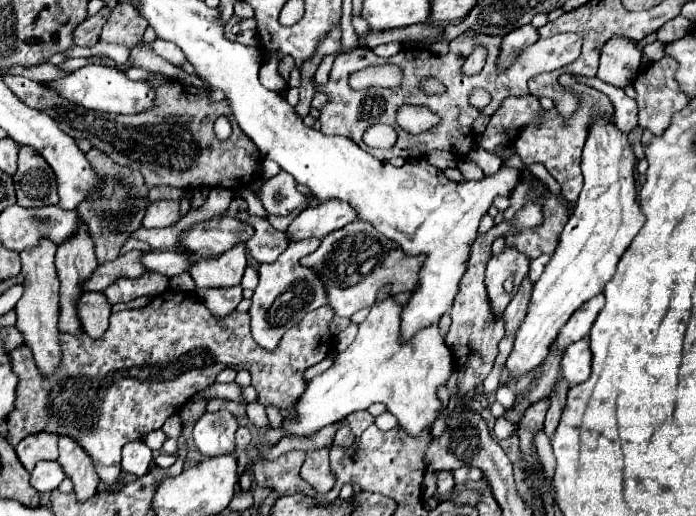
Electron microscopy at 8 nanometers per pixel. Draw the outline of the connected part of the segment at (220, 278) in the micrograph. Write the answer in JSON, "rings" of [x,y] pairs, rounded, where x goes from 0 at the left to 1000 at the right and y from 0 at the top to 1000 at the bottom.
{"rings":[[[346,469],[346,477],[326,484],[315,500],[283,504],[283,516],[274,523],[274,539],[280,543],[283,558],[332,558],[346,550],[352,516],[352,469]]]}

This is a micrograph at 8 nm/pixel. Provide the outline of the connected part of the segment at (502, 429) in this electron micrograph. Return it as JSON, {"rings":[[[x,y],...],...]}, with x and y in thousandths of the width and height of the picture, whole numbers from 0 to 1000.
{"rings":[[[723,806],[720,810],[714,810],[711,814],[711,829],[708,829],[708,845],[711,845],[711,853],[726,853],[726,849],[731,849],[737,837],[740,837],[740,822],[737,818],[731,818],[731,814],[726,814]]]}

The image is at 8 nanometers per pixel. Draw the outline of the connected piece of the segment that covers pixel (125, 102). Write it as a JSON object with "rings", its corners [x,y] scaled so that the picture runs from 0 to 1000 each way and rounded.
{"rings":[[[119,128],[96,147],[73,155],[65,163],[70,174],[82,178],[102,202],[119,205],[125,213],[148,213],[165,221],[191,221],[220,205],[220,174],[208,159],[191,159],[180,147],[177,136],[154,128]]]}

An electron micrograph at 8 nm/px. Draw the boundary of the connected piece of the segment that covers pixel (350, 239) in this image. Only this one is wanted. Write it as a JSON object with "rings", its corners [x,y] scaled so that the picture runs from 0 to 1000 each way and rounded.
{"rings":[[[510,426],[484,450],[470,453],[461,477],[432,504],[438,516],[458,523],[467,539],[467,558],[473,562],[473,589],[484,612],[507,612],[519,597],[533,597],[539,570],[553,550],[562,550],[562,570],[596,562],[602,550],[602,523],[611,508],[611,492],[582,492],[568,465],[553,461],[536,434],[524,426]]]}

